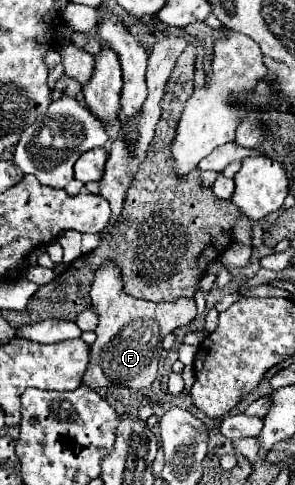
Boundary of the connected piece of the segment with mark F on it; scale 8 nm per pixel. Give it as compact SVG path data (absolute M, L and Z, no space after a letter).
M107 259L97 271L91 285L91 301L99 313L99 325L95 329L97 341L91 347L91 361L85 371L83 383L101 389L105 385L125 385L131 389L145 389L155 381L157 363L161 357L161 341L167 333L189 323L197 315L197 303L193 297L175 299L167 303L151 303L135 299L123 289L121 267Z

